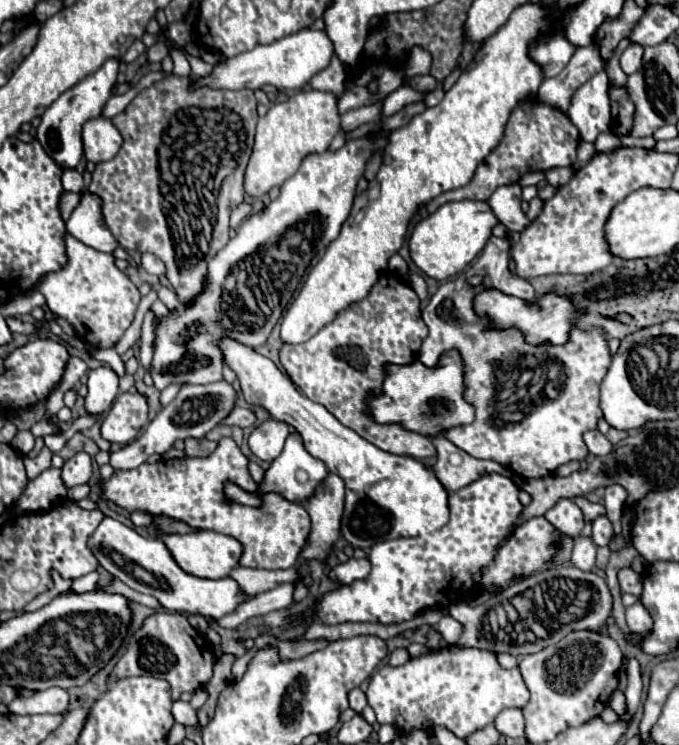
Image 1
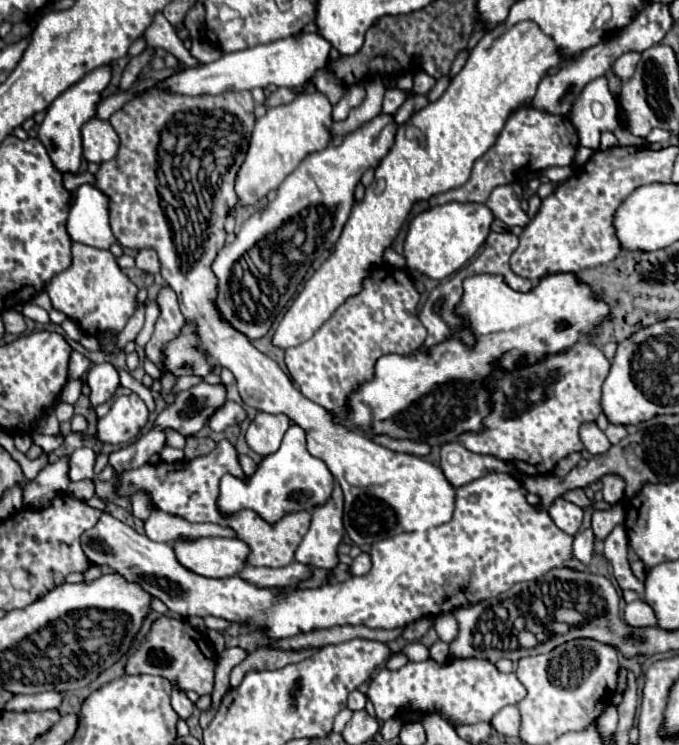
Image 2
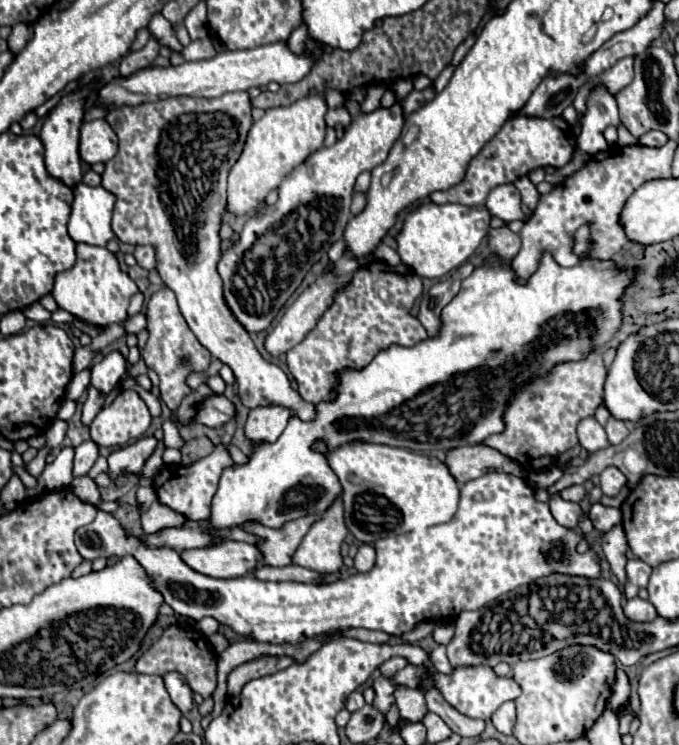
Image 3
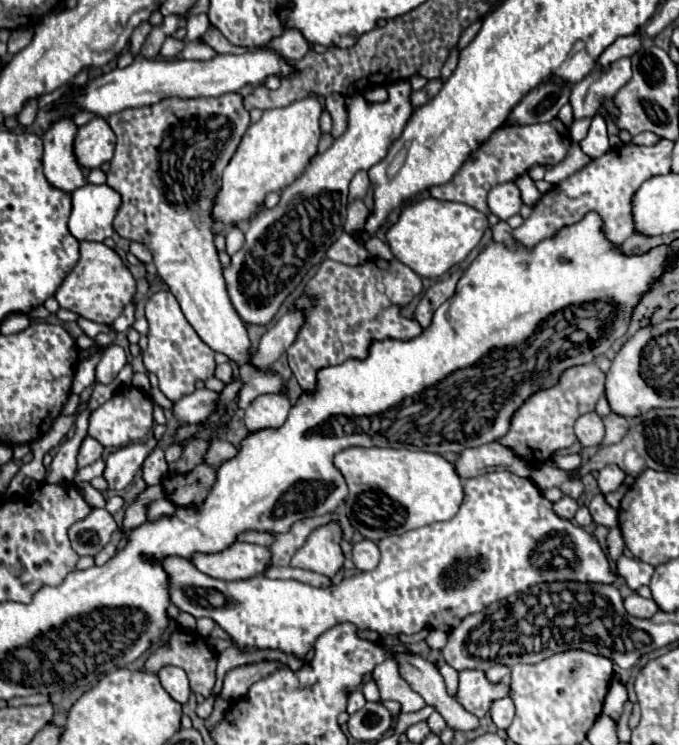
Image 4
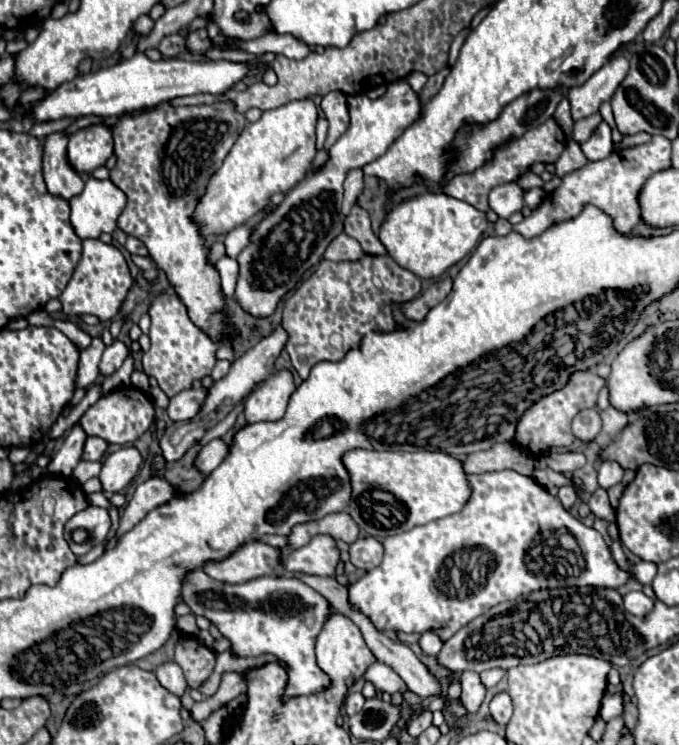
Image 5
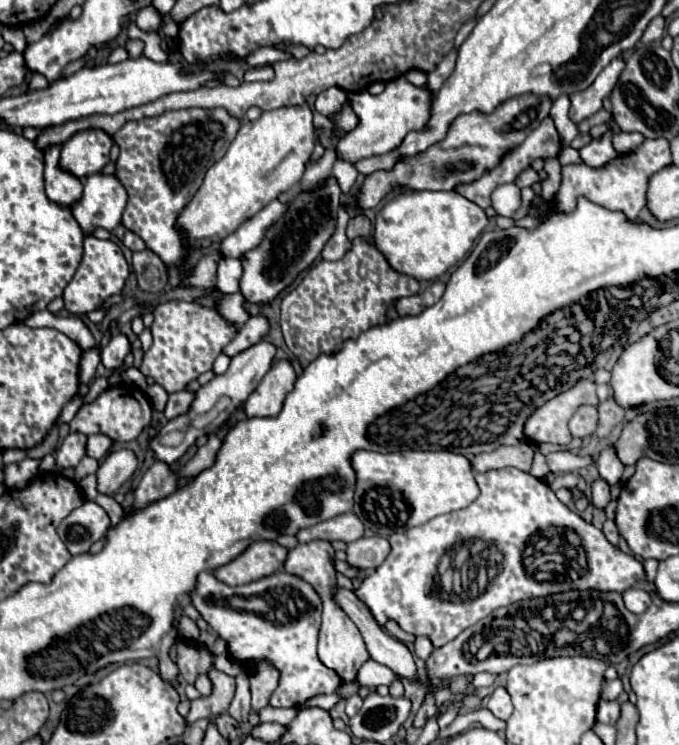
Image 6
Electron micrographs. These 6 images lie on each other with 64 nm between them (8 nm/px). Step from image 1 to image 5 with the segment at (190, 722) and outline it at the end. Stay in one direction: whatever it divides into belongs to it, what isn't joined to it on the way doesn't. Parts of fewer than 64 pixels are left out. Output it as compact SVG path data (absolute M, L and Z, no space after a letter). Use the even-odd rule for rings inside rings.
M168 661L159 665L156 670L156 677L164 688L168 688L176 696L182 696L188 688L184 674L182 674L182 668L176 662Z

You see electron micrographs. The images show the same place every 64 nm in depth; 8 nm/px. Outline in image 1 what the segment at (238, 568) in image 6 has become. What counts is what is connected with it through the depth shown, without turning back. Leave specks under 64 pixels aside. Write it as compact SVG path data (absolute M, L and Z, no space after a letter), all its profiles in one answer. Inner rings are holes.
M198 530L192 534L184 534L184 536L168 534L168 536L162 536L160 540L170 548L178 566L184 572L194 574L198 578L214 578L214 580L226 578L242 556L242 544L236 538L226 536L226 534L218 534L212 530Z

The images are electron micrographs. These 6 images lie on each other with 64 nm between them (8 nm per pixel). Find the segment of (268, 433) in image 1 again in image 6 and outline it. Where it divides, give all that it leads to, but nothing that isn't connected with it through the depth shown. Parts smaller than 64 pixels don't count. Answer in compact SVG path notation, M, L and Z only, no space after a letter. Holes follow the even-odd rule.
M278 360L272 364L258 388L248 396L244 408L246 416L276 416L282 410L286 394L294 388L296 372L288 360Z

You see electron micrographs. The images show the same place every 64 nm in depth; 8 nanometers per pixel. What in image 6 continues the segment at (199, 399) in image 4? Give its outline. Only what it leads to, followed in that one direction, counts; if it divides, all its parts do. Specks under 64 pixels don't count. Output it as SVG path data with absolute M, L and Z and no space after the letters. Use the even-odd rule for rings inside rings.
M180 390L180 392L170 394L168 404L166 404L166 410L164 410L164 416L170 420L170 418L176 418L176 416L184 414L190 408L192 400L194 400L194 394L192 392L186 392L186 390Z

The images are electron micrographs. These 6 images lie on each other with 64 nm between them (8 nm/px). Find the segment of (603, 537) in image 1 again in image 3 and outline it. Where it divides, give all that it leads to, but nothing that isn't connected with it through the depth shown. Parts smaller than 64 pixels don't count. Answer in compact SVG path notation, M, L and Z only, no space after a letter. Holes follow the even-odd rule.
M596 502L590 506L590 520L598 532L608 532L610 528L614 528L622 522L622 516L620 516L618 508L608 508L608 506L602 506L600 502Z

